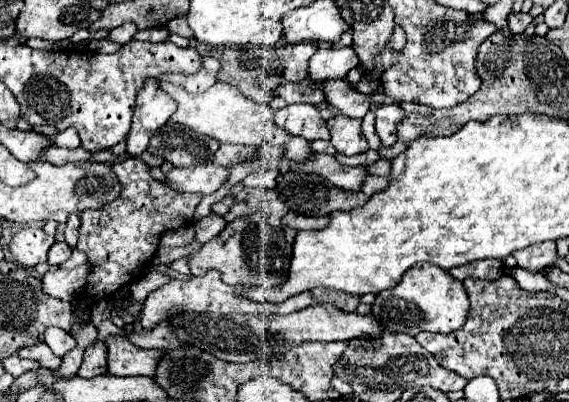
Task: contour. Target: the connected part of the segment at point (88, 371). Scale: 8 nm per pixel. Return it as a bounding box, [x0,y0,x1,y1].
[77,341,107,379]

